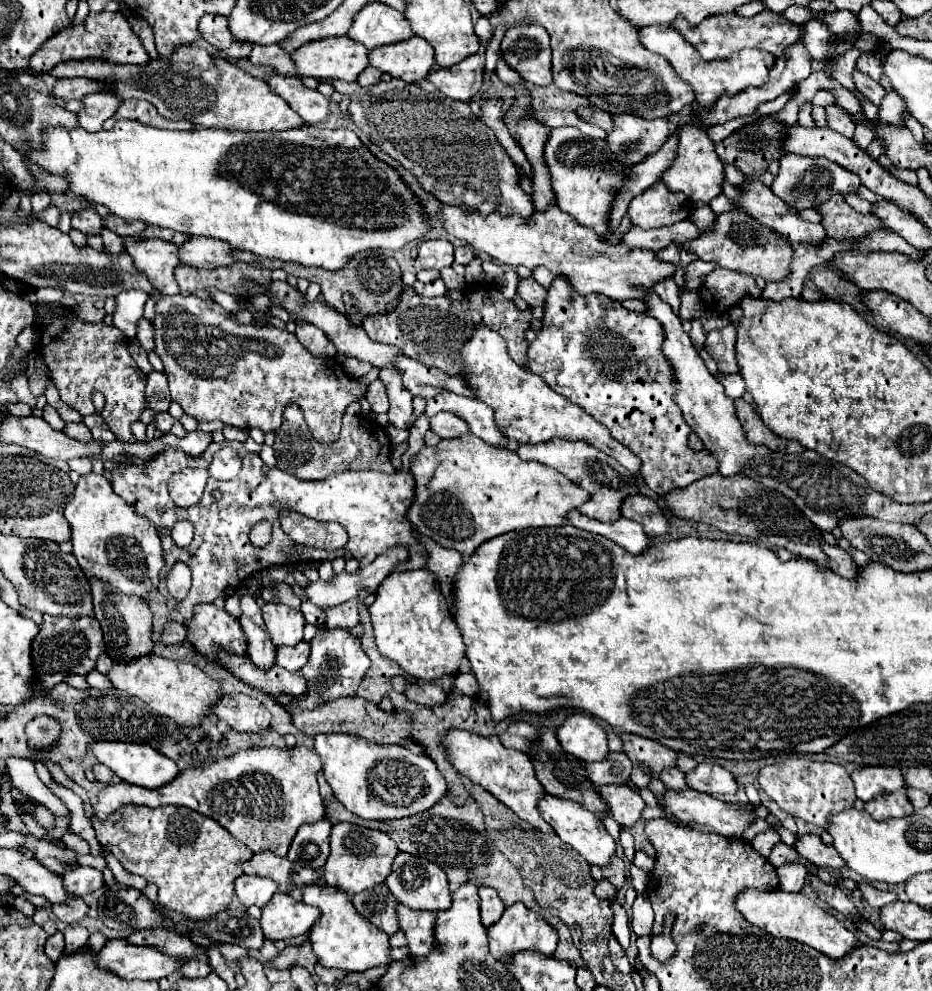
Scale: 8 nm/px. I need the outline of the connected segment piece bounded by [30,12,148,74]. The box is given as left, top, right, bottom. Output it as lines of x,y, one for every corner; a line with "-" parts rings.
90,12
82,24
68,26
68,30
62,30
60,34
56,34
56,38
50,38
48,42
44,42
44,50
36,50
36,54
32,54
30,68
38,74
44,74
50,68
54,68
56,64
60,64
64,60
72,60
72,58
74,60
108,58
114,62
140,64
140,66
144,62
148,62
148,54
146,54
140,38
132,32
130,24
126,22
126,18
120,12

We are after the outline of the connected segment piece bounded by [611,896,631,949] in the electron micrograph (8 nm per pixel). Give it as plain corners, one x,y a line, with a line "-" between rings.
616,896
612,899
612,912
614,915
614,922
612,925
613,934
619,943
622,943
624,949
628,948
628,943
631,938
631,930
628,926
628,915
623,907
617,901

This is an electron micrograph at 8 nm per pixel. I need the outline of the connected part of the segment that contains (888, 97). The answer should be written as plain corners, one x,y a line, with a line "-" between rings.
888,91
879,105
880,122
893,120
894,126
904,126
903,114
907,113
904,101
895,91

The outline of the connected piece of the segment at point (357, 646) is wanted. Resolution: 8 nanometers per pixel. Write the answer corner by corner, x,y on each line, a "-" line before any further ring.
318,626
316,636
310,640
312,652
308,658
308,664
300,670
308,680
308,694
302,698
292,698
290,704
302,706
302,708
314,708
322,702
336,700
340,696
354,696
360,682
364,680
366,670
370,668
370,658
362,650
360,638
350,634
348,628
332,628

